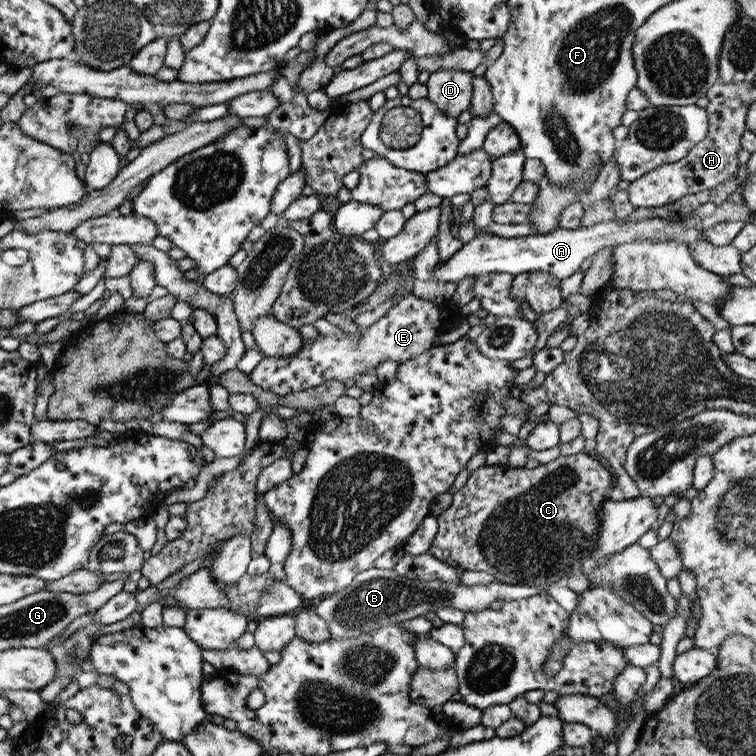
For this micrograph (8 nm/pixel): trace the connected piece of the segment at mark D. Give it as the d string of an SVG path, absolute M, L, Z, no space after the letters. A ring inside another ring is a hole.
M439 69L429 73L426 85L426 98L446 115L459 116L460 112L469 110L472 94L472 73L459 69Z

